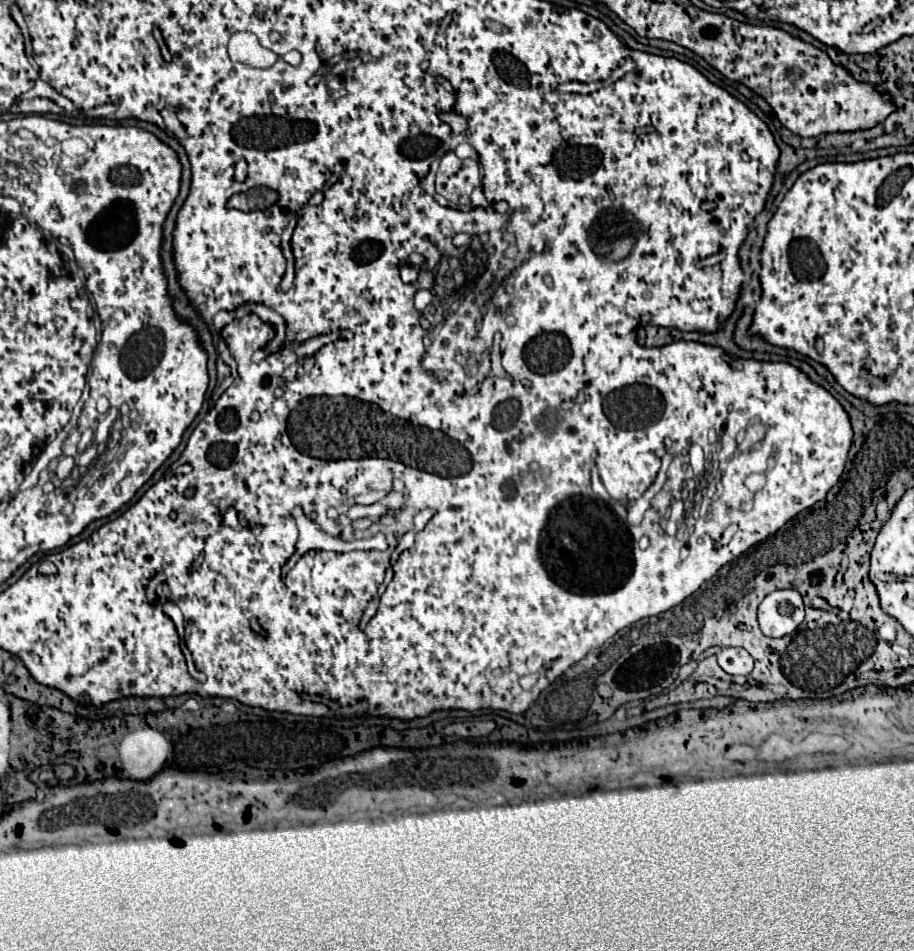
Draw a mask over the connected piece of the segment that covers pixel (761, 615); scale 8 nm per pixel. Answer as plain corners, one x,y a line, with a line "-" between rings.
774,590
758,608
758,622
764,636
782,638
794,632
804,620
802,596
796,590

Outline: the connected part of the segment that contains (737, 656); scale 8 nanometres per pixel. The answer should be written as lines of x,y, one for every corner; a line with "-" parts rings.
722,648
718,652
718,666
728,674
750,674
754,660
744,648

